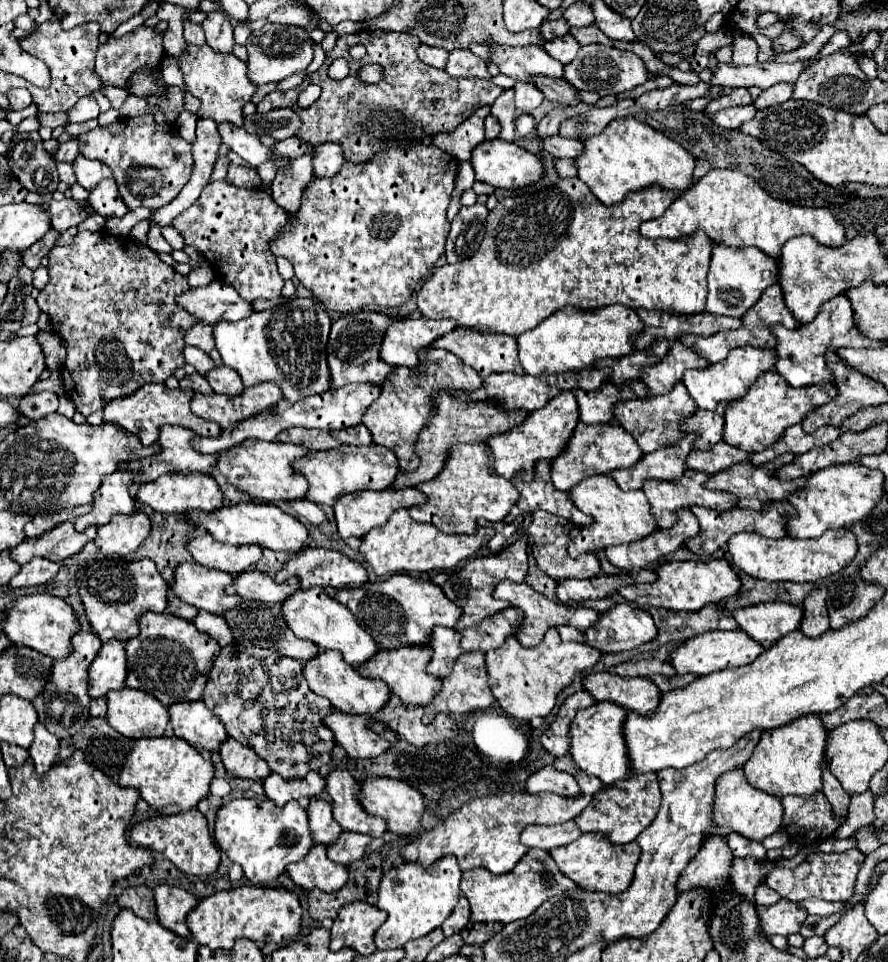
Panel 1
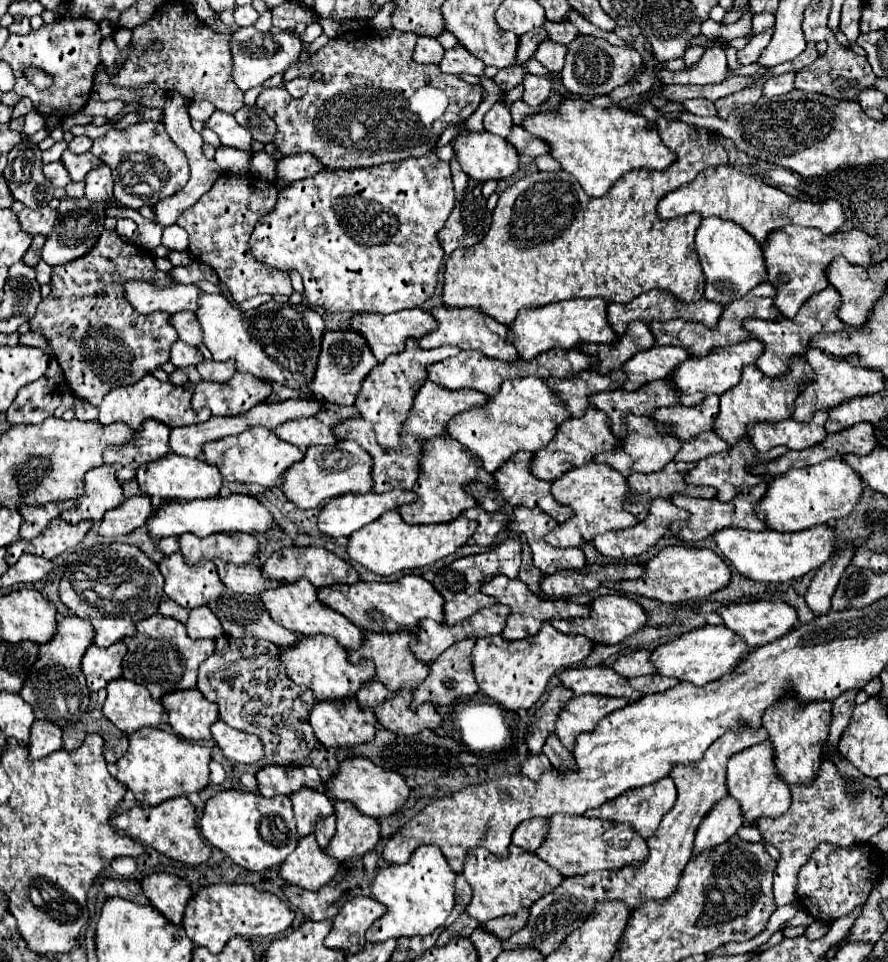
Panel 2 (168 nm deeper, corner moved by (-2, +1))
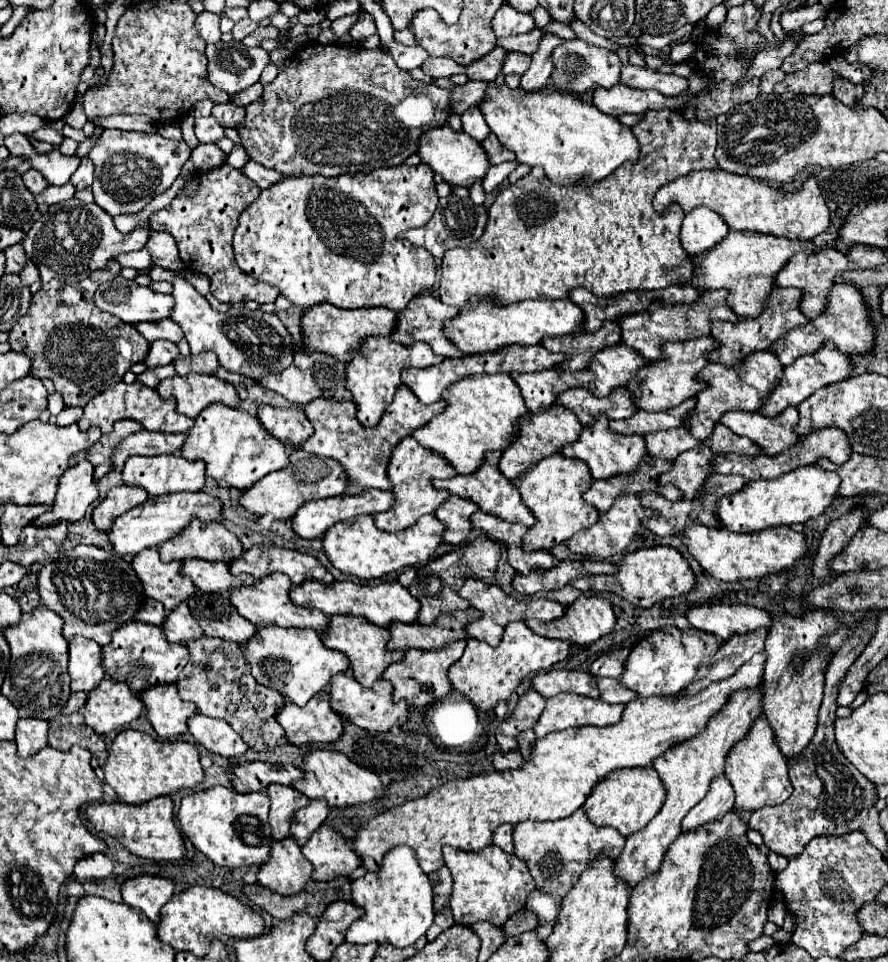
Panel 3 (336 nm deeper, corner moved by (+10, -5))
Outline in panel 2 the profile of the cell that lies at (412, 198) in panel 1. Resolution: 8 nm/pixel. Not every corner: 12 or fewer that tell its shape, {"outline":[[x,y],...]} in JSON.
{"outline":[[433,151],[279,191],[249,249],[311,307],[435,293],[455,191]]}

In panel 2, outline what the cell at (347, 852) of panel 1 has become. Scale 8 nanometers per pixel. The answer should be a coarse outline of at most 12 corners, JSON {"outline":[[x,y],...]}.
{"outline":[[335,815],[319,819],[315,837],[325,849],[335,835]]}

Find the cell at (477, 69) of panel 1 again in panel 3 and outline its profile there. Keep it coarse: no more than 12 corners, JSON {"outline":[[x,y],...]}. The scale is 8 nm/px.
{"outline":[[429,57],[423,67],[427,75],[451,77],[463,73],[453,59]]}

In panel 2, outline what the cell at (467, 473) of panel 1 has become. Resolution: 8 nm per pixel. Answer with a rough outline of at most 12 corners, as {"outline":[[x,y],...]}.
{"outline":[[451,437],[421,445],[409,525],[447,523],[475,505],[471,481],[493,485]]}

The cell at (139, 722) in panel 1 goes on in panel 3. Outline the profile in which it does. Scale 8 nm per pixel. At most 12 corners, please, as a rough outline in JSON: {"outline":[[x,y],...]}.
{"outline":[[113,679],[89,693],[83,711],[99,735],[139,719],[143,701]]}

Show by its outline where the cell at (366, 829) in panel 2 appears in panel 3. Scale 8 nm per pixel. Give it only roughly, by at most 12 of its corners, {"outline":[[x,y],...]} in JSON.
{"outline":[[321,825],[303,855],[315,881],[351,875],[361,857],[331,825]]}

